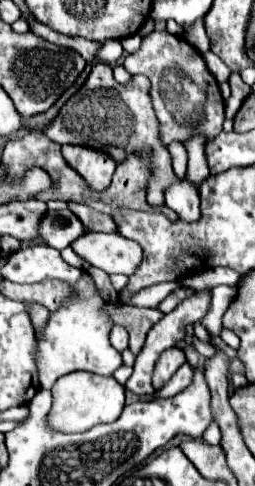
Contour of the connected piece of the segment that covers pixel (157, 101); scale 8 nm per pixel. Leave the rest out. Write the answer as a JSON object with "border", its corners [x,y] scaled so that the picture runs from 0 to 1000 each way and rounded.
{"border":[[[604,62],[557,82],[557,99],[541,107],[494,115],[486,140],[510,152],[565,152],[588,160],[588,198],[643,296],[667,296],[675,288],[714,292],[745,272],[808,272],[816,288],[871,272],[878,206],[863,198],[855,169],[808,140],[784,107],[706,74],[659,70],[651,62]]]}

